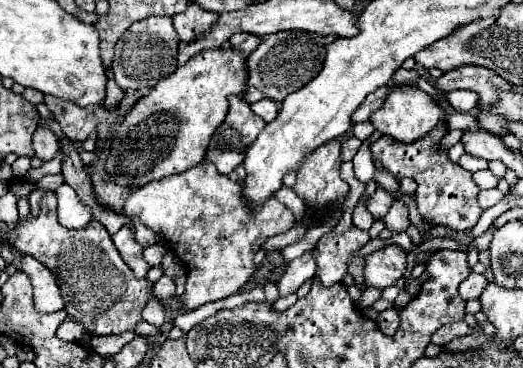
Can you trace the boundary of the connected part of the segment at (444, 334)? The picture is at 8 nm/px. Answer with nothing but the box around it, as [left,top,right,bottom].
[431,321,469,347]

